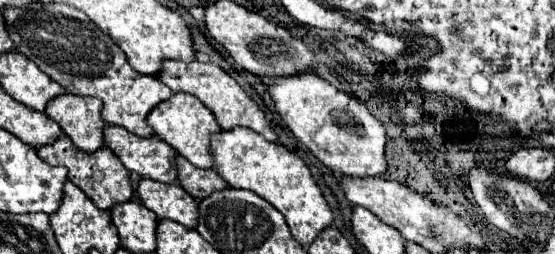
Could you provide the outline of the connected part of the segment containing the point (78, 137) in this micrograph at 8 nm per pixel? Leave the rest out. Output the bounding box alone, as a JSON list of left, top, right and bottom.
[46,95,104,153]

